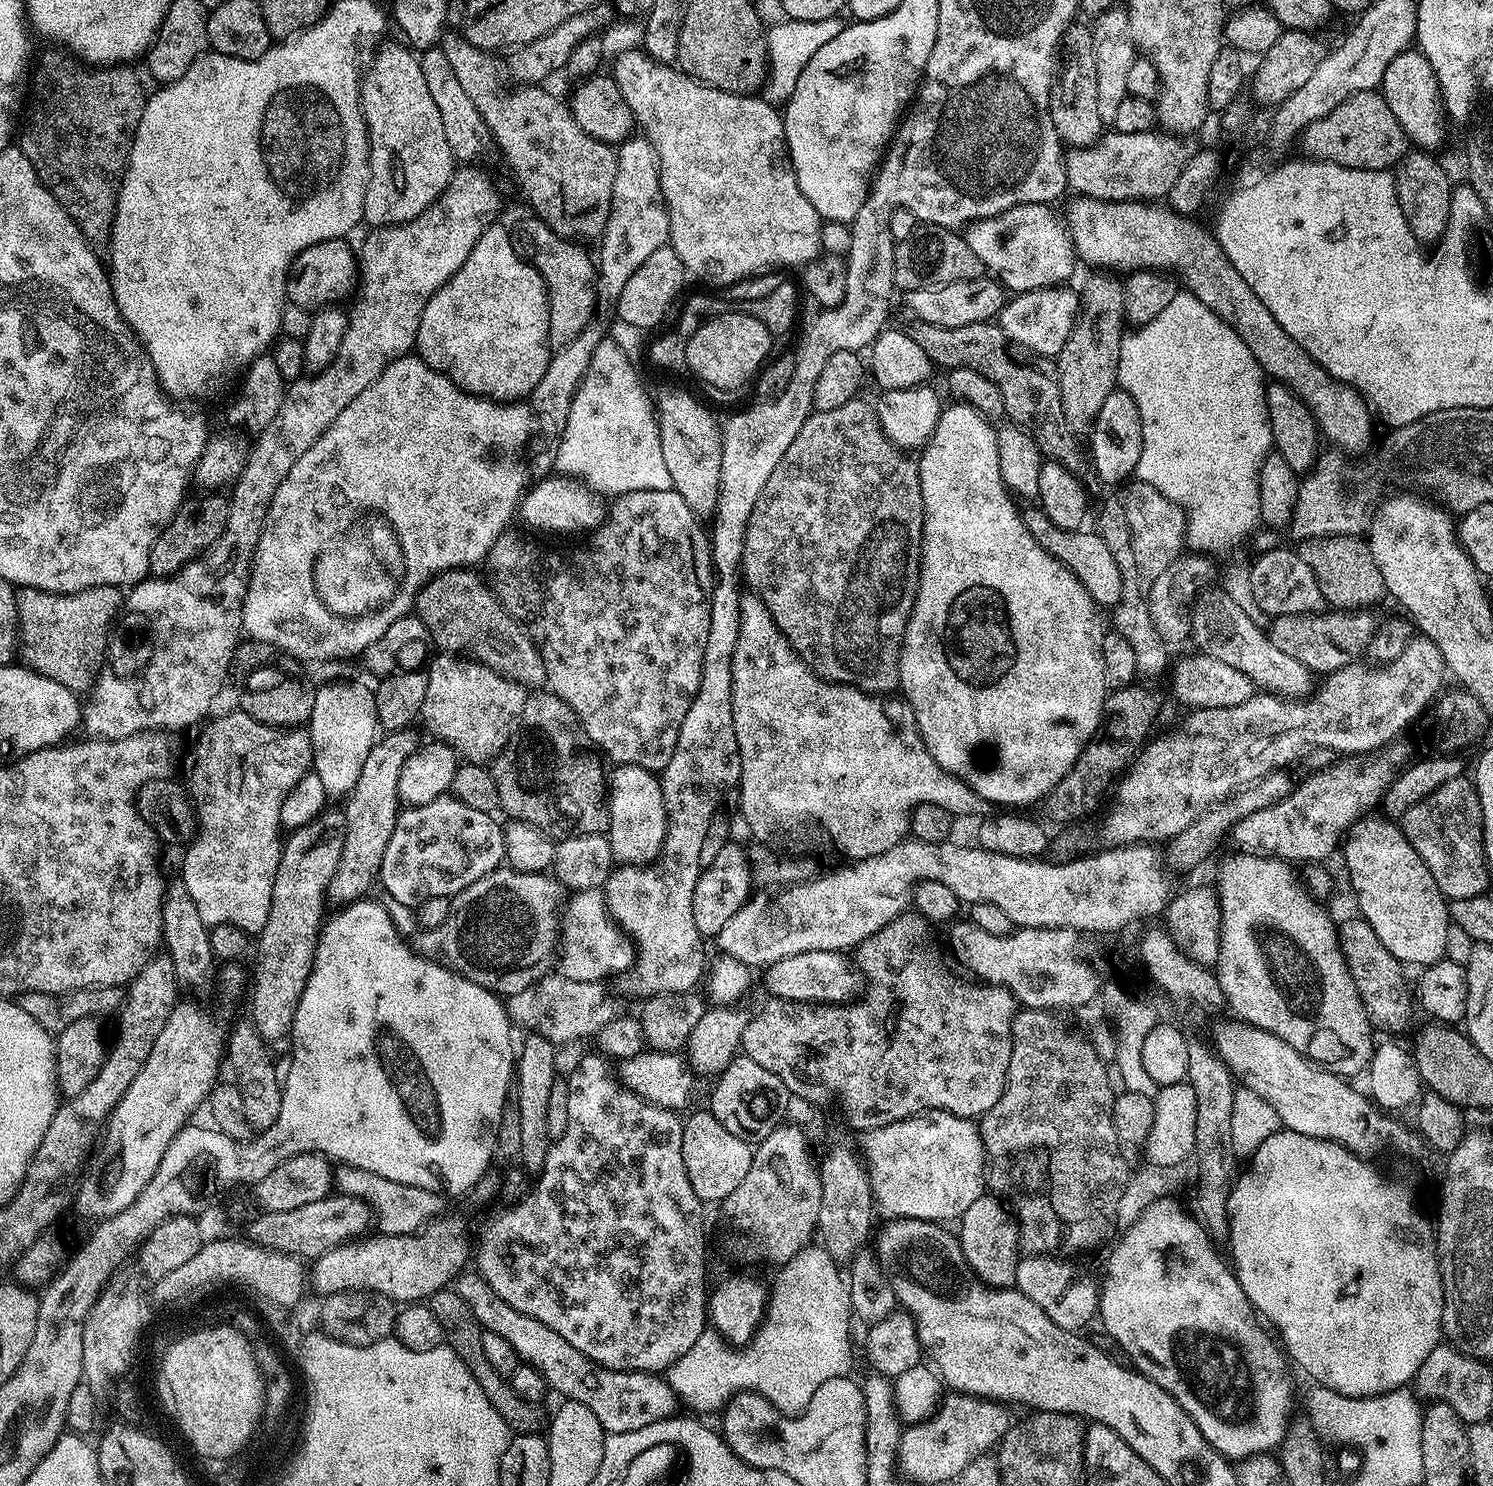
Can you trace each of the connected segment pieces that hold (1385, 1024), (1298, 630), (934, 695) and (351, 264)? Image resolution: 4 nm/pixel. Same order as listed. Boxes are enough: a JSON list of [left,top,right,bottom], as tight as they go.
[[1340,914,1414,1032],[1266,610,1374,674],[898,402,1110,806],[287,238,358,310]]

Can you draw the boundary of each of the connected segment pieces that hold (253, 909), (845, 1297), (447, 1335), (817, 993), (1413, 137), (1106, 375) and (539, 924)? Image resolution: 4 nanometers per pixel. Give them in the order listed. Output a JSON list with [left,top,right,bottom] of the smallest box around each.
[[182,710,312,934],[666,1246,852,1418],[426,1286,549,1436],[762,950,866,1004],[1379,50,1444,150],[1054,274,1126,434],[414,866,562,998]]

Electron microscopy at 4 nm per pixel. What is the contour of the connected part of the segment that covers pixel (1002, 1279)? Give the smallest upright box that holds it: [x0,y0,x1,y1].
[958,1194,1022,1286]

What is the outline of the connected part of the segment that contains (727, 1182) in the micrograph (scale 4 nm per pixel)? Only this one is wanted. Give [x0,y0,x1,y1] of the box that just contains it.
[682,1110,753,1202]

